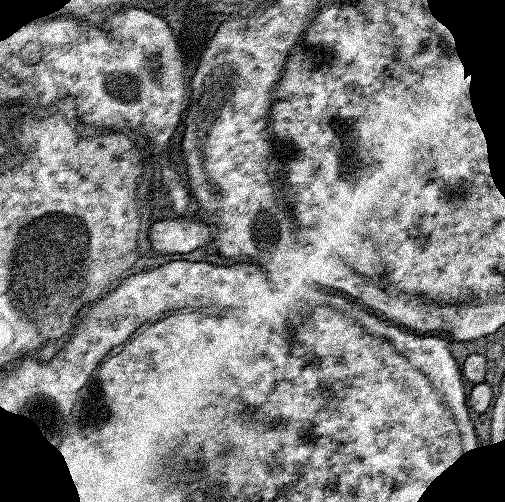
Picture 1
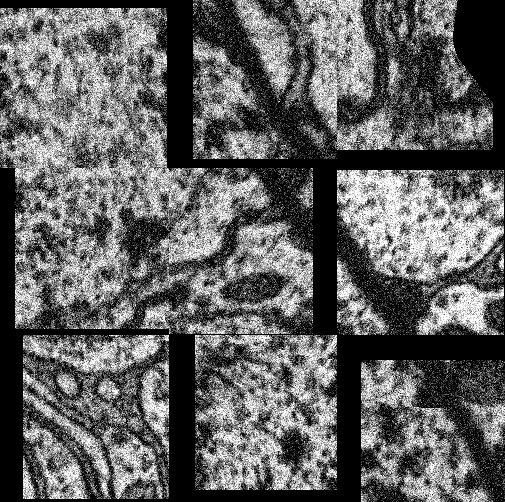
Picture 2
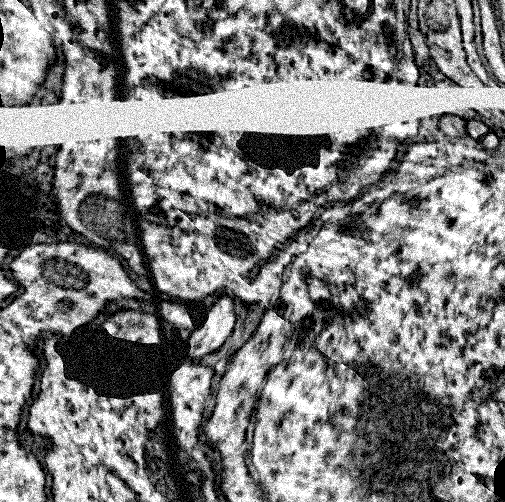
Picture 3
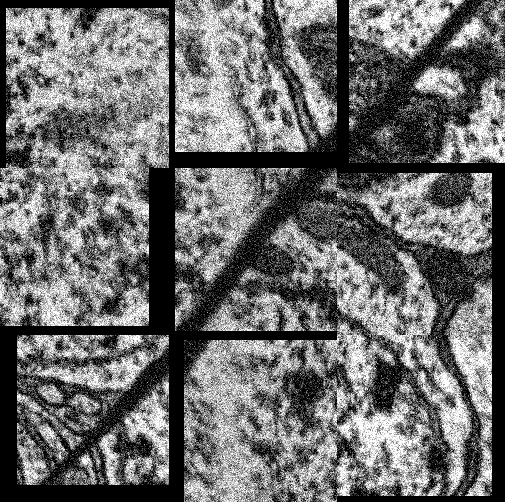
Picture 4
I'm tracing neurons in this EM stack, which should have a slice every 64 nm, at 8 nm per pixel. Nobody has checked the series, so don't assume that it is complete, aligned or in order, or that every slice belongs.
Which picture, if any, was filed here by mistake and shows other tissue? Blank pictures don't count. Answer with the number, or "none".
none

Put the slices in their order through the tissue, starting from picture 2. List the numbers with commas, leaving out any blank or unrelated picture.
2, 4, 1, 3

